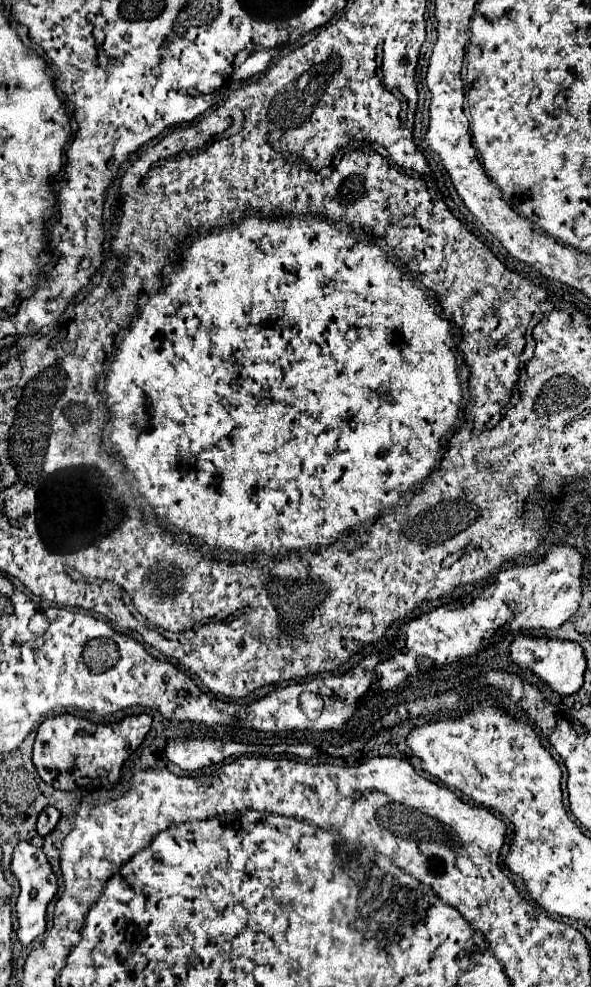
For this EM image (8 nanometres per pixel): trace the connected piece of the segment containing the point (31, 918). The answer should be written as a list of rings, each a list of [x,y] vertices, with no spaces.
[[[21,841],[15,847],[11,871],[15,873],[15,877],[19,879],[19,885],[21,885],[21,893],[19,893],[17,905],[15,905],[17,907],[17,923],[19,923],[17,937],[23,945],[29,945],[31,941],[35,941],[45,931],[45,911],[47,911],[49,901],[57,893],[57,877],[53,875],[45,853],[27,841]]]

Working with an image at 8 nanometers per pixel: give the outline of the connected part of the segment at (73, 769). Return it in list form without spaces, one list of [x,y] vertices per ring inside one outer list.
[[[147,713],[129,715],[117,723],[91,723],[77,715],[55,715],[45,719],[35,737],[33,763],[45,783],[55,789],[71,791],[79,777],[99,779],[105,787],[111,787],[121,773],[123,761],[141,745],[151,729],[153,717]]]

